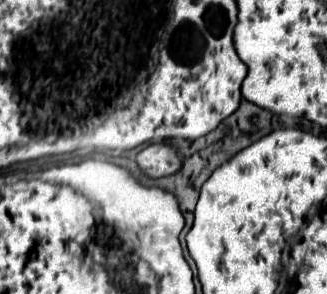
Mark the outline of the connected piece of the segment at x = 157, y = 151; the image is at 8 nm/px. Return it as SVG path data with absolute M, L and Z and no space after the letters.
M151 144L151 146L143 148L135 156L135 162L137 162L139 170L149 178L169 176L181 168L181 160L177 156L177 150L167 144Z

